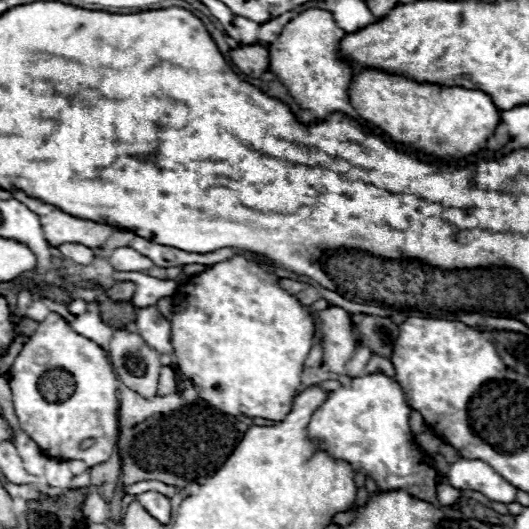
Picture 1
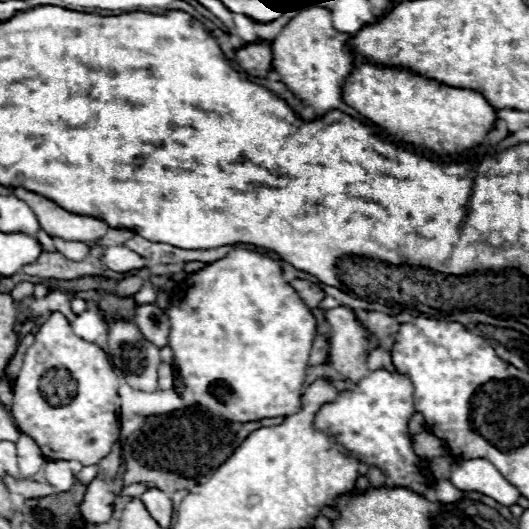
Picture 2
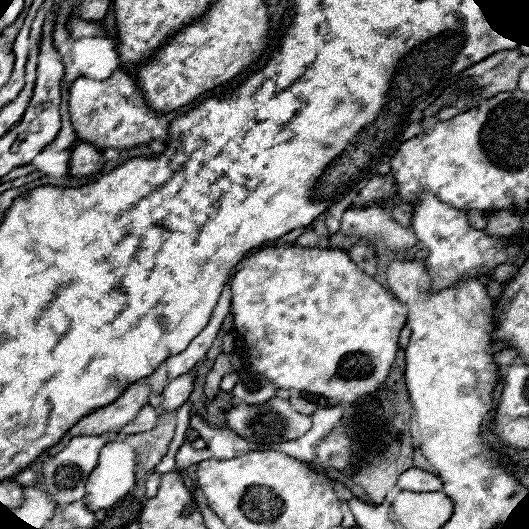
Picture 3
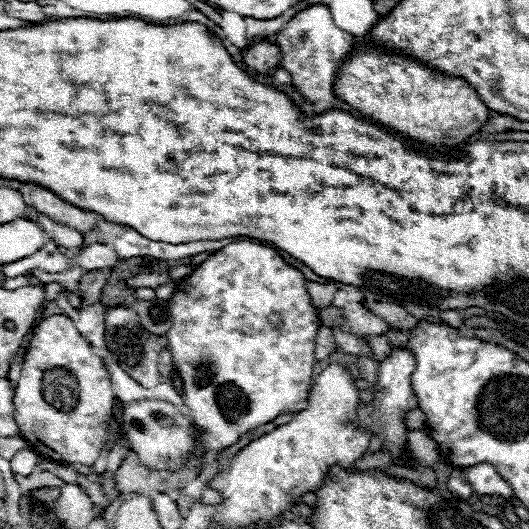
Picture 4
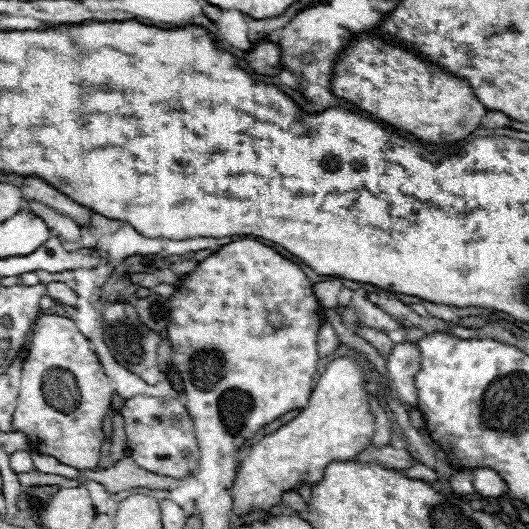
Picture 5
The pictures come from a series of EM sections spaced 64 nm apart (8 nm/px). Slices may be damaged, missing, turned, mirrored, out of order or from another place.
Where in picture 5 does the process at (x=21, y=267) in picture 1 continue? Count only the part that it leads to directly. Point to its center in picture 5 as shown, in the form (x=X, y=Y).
(x=23, y=234)

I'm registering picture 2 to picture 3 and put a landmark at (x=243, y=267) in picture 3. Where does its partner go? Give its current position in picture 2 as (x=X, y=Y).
(x=251, y=247)

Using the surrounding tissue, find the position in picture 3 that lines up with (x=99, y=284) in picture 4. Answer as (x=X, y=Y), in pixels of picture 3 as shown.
(x=194, y=415)

